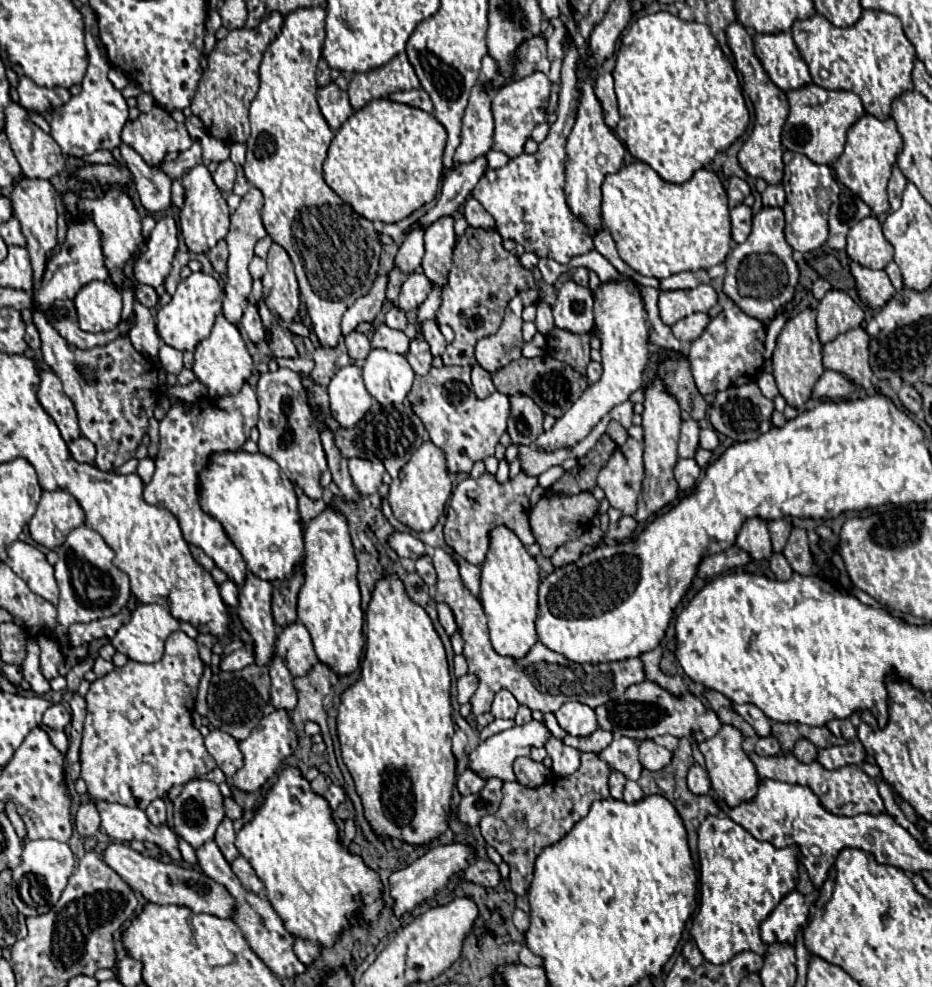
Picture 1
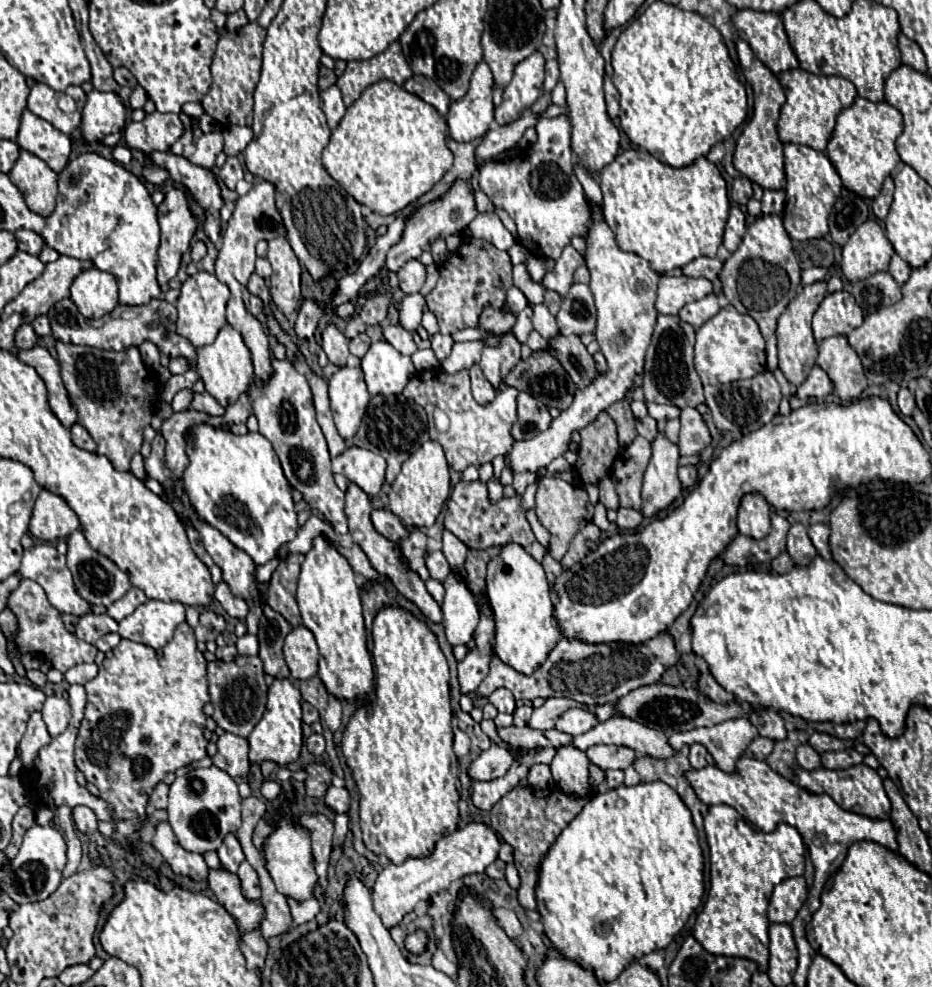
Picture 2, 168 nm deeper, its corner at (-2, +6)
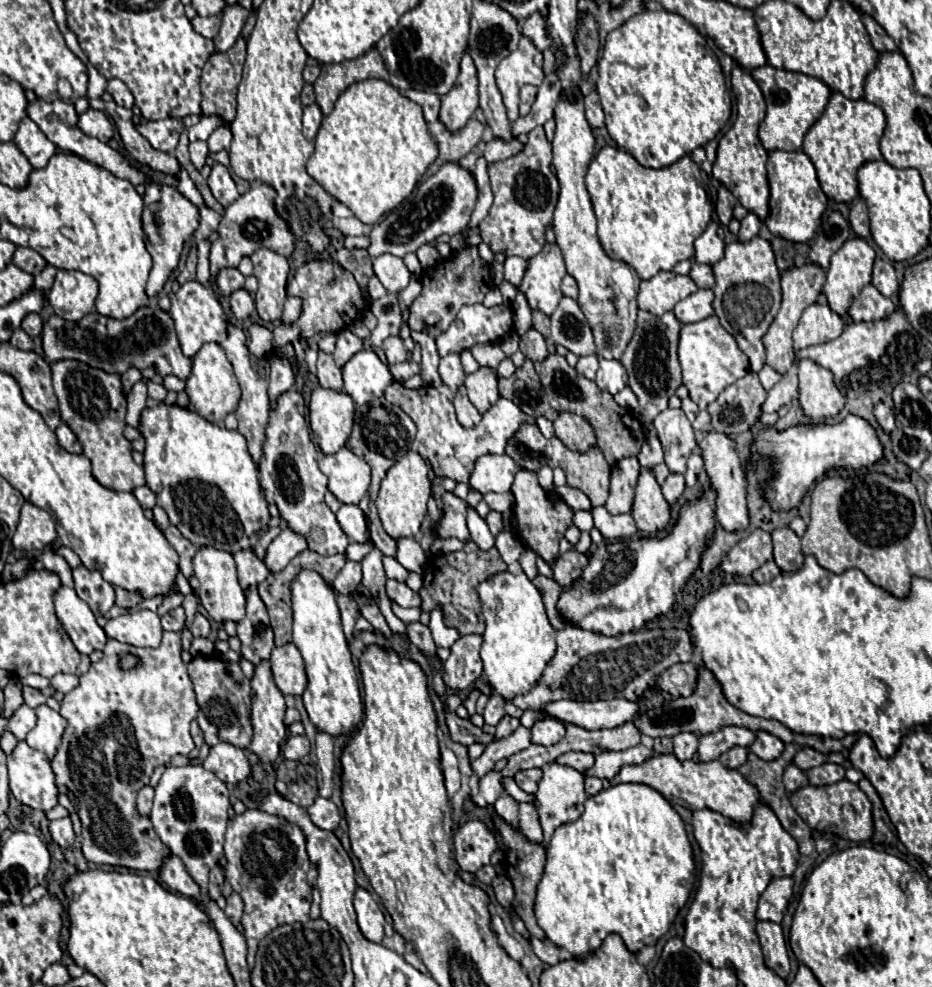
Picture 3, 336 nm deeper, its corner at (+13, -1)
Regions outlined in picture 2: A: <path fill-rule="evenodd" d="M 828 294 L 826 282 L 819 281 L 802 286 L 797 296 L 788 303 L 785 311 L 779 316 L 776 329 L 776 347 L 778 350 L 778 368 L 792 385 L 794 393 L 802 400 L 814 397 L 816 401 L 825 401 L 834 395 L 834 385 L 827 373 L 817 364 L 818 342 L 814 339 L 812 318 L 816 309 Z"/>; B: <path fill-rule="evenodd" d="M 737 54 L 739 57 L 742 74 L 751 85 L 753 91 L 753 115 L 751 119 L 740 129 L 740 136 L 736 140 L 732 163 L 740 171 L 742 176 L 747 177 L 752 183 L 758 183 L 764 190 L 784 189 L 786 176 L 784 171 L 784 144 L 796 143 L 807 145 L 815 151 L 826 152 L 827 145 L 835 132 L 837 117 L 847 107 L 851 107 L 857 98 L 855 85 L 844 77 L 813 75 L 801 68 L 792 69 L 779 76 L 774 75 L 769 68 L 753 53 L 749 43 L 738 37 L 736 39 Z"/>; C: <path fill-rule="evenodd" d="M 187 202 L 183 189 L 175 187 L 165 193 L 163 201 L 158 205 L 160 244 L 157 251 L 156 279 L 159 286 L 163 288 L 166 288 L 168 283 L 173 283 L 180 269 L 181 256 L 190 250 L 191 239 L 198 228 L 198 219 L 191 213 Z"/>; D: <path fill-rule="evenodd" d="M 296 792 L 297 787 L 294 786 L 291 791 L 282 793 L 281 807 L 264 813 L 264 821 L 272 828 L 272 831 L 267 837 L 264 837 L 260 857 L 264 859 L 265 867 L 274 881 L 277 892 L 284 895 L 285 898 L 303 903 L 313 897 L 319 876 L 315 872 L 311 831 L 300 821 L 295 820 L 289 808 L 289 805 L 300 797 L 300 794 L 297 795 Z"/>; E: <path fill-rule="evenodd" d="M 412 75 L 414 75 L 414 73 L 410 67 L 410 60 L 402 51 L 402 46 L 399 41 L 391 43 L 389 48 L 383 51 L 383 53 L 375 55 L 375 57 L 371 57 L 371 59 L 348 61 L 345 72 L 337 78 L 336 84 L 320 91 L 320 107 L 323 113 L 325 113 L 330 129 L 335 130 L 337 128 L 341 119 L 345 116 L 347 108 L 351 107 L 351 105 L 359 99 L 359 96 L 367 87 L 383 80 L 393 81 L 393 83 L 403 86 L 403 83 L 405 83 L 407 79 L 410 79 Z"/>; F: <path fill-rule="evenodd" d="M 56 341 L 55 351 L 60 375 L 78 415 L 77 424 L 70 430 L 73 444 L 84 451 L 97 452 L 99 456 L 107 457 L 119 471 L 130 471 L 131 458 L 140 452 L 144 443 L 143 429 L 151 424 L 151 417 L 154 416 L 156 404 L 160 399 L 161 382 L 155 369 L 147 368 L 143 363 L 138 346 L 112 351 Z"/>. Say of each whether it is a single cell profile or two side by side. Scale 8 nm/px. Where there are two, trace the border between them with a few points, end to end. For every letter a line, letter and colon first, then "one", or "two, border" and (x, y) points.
A: two, border (815, 364), (801, 384), (794, 389)
B: two, border (778, 76), (785, 99), (776, 123), (776, 131), (784, 143)
C: one
D: one
E: two, border (336, 83), (340, 90), (342, 101), (347, 107)
F: two, border (77, 424), (80, 424), (88, 432), (96, 445), (96, 451)

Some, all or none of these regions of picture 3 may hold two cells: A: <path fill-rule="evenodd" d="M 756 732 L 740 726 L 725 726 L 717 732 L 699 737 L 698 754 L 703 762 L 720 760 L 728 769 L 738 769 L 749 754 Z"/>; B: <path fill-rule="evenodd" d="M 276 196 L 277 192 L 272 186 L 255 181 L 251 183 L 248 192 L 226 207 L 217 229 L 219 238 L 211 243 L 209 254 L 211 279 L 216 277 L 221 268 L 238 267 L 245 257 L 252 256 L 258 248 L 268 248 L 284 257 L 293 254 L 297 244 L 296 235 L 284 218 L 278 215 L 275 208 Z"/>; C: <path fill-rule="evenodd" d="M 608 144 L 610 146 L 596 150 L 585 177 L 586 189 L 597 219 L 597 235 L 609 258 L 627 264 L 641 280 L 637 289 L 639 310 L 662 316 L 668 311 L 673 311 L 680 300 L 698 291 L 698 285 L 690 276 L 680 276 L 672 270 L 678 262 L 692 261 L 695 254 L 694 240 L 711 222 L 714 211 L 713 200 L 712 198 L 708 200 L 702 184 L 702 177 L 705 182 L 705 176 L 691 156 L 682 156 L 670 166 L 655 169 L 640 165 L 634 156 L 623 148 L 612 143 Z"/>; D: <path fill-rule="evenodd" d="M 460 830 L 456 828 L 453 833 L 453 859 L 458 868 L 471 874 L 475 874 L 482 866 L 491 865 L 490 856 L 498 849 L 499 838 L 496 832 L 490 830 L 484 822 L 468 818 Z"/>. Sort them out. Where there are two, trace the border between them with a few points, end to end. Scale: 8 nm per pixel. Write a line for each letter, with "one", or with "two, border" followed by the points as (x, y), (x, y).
A: two, border (748, 749), (742, 745), (734, 745), (726, 749), (717, 758)
B: one
C: two, border (671, 271), (660, 270), (652, 277), (641, 281)
D: one

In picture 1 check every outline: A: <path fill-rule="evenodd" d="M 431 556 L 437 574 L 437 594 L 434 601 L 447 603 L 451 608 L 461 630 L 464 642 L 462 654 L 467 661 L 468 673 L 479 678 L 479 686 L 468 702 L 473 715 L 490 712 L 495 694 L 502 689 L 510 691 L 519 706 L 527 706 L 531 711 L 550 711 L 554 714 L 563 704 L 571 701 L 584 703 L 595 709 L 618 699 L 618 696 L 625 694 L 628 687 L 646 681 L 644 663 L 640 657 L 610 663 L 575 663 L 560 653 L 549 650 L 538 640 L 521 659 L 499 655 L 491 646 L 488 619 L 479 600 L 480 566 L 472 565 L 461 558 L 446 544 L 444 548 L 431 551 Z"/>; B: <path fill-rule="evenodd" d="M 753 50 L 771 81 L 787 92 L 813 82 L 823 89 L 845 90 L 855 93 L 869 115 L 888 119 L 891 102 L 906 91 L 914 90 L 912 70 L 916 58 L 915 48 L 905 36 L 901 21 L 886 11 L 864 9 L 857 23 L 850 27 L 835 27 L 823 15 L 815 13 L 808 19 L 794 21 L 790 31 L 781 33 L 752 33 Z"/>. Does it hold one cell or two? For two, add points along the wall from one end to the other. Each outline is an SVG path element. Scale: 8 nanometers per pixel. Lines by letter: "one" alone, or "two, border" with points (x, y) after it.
A: two, border (443, 548), (456, 565), (460, 580), (464, 586), (478, 599)
B: two, border (790, 31), (792, 41), (805, 63), (812, 81)

